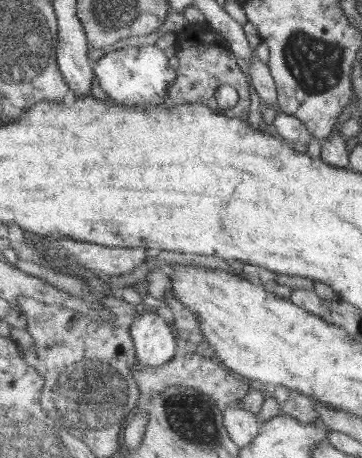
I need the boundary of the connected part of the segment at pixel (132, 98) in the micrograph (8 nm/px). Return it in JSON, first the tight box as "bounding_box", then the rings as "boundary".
{"bounding_box":[93,44,178,107],"boundary":[[[156,44],[123,47],[108,52],[93,64],[100,88],[110,100],[125,107],[166,105],[169,88],[178,79],[177,69],[170,67],[170,58]]]}

